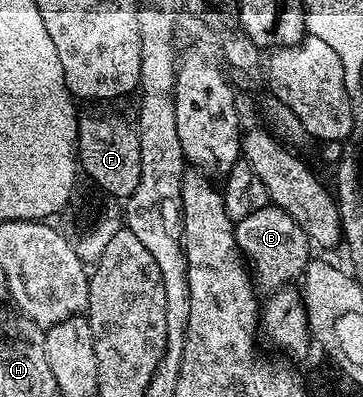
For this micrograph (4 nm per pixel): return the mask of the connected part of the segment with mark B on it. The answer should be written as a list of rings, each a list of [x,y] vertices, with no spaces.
[[[274,205],[257,209],[235,223],[235,245],[240,256],[249,264],[253,282],[260,292],[274,293],[288,286],[294,280],[291,279],[294,275],[295,278],[302,276],[313,258],[313,244],[305,229],[301,229],[301,225],[297,225],[289,213]]]

